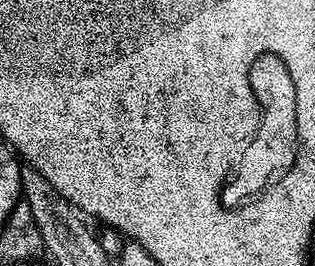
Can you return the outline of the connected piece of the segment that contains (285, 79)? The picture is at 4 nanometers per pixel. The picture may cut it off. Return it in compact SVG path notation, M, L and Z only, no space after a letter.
M263 52L250 64L248 75L256 104L260 107L260 125L241 149L234 173L220 189L220 203L225 208L237 208L262 192L278 175L288 171L296 161L297 95L294 80L282 58L273 52Z

